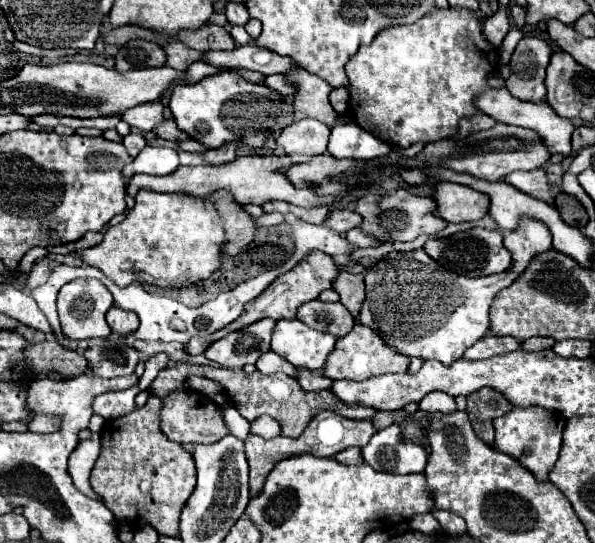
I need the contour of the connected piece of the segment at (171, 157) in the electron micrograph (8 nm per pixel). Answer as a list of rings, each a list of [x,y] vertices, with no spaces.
[[[144,146],[140,150],[140,154],[126,164],[124,168],[124,178],[130,180],[132,174],[136,172],[144,172],[144,174],[170,174],[172,170],[176,170],[180,166],[178,162],[178,152],[172,148],[158,148],[158,146]]]

